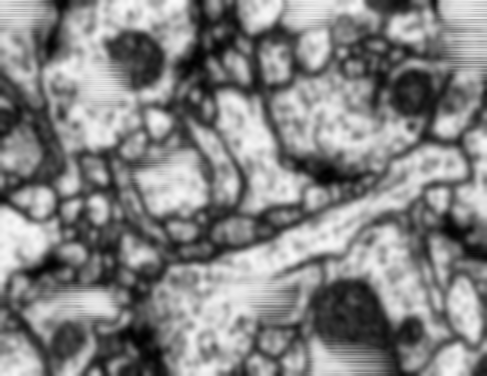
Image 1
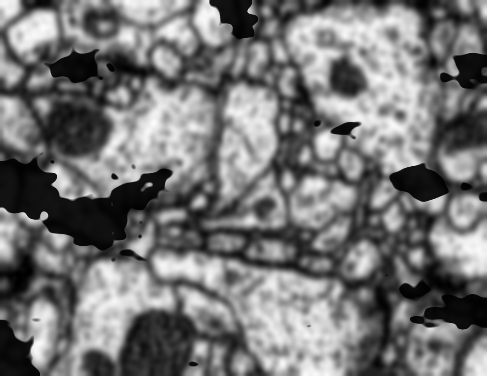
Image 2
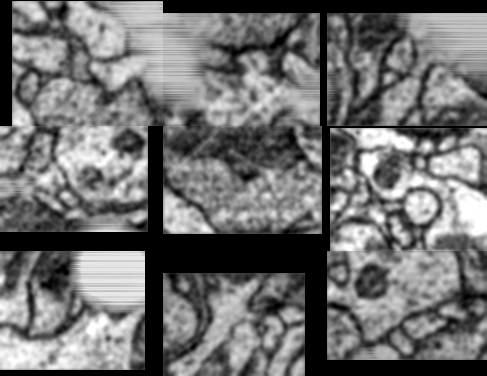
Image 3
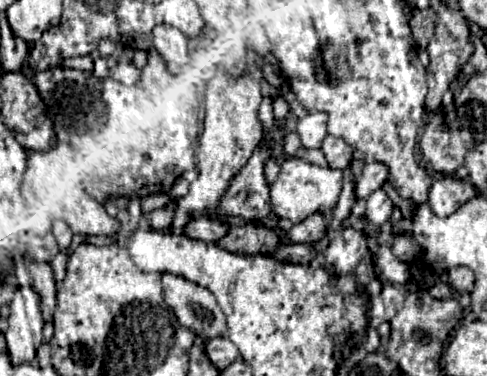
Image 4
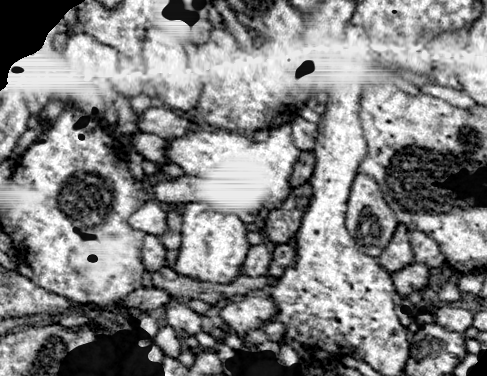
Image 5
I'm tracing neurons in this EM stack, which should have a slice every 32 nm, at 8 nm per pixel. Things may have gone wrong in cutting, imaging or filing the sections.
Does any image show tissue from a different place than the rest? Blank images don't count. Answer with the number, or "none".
3

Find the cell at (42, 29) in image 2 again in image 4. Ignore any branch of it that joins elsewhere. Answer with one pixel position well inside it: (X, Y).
(29, 18)

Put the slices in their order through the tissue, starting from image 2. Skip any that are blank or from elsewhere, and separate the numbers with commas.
2, 4, 1, 5

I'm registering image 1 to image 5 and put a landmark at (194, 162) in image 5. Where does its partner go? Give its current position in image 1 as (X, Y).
(229, 124)

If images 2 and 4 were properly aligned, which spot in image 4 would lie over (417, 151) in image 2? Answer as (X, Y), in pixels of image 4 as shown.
(400, 139)

